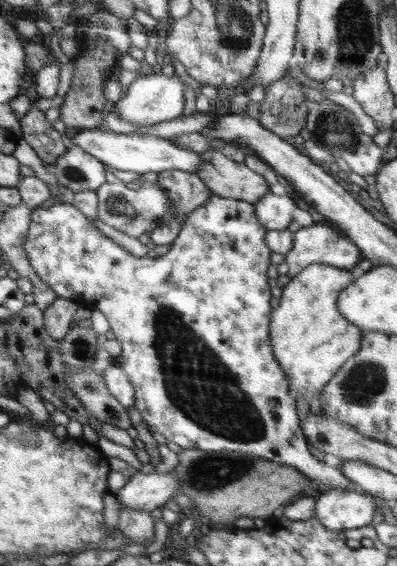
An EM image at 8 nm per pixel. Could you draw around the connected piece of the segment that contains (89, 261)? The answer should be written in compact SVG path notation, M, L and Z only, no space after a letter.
M211 195L201 206L198 206L192 213L189 213L186 216L186 221L183 221L181 230L179 231L178 237L172 242L171 248L169 251L163 255L158 257L148 257L147 255L143 257L135 257L131 255L125 248L121 247L119 244L115 243L113 239L103 235L103 232L95 225L93 225L92 219L88 219L82 212L79 212L75 206L71 203L56 203L48 208L35 207L32 209L31 213L31 222L29 223L28 235L26 236L25 244L23 244L23 248L26 250L26 255L28 256L30 265L33 267L33 270L37 273L37 276L50 284L50 287L55 291L55 294L58 297L65 297L68 299L76 300L79 297L83 298L83 306L90 311L99 310L103 315L107 317L107 321L109 321L109 326L111 327L111 332L115 334L115 339L121 343L122 352L120 355L120 360L118 362L118 366L120 366L125 375L127 375L127 379L133 384L133 389L135 389L135 402L134 407L141 413L142 420L148 425L150 430L154 432L159 432L159 434L163 434L167 441L175 442L182 449L198 449L203 451L204 453L218 453L219 451L238 451L243 452L244 454L253 455L255 457L261 457L263 459L271 460L277 463L283 463L287 465L291 465L295 467L295 469L299 469L303 474L307 475L308 478L312 482L317 482L321 489L341 489L341 490L356 490L359 494L369 493L363 491L359 486L355 486L353 481L350 481L341 471L340 469L333 468L333 466L329 466L329 464L325 464L325 462L321 460L317 460L313 457L313 454L309 452L309 448L307 447L307 440L304 432L302 431L302 426L300 425L299 416L297 415L297 409L295 406L296 399L291 397L289 394L289 379L287 379L287 374L281 370L279 363L275 359L275 355L273 355L273 349L271 349L271 314L273 312L273 308L269 303L271 300L271 287L269 285L268 276L267 276L267 268L271 263L270 254L272 250L266 245L266 232L268 231L258 220L255 214L254 203L245 202L244 200L239 200L235 198L223 198L222 196Z

